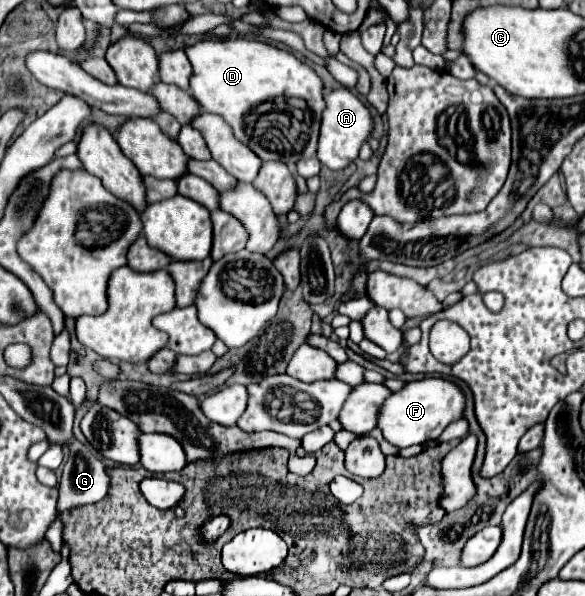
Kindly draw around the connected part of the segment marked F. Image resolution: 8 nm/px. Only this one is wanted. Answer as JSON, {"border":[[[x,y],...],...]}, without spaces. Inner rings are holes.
{"border":[[[423,378],[405,384],[403,390],[393,392],[391,398],[387,398],[387,404],[383,404],[383,410],[379,412],[377,426],[383,430],[385,440],[399,448],[407,448],[437,440],[451,422],[463,418],[463,410],[465,392],[455,382],[445,378]]]}

